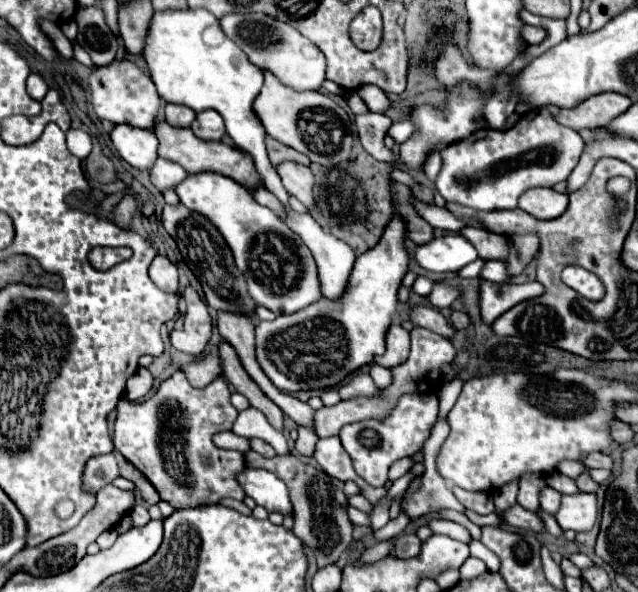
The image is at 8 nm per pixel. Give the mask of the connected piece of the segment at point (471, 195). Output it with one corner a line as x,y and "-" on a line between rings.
532,109
518,119
508,131
480,129
468,139
448,145
442,151
442,171
436,177
436,189
446,201
466,207
492,211
500,207
516,207
518,197
532,187
552,187
576,167
584,149
582,137
556,123
548,109

